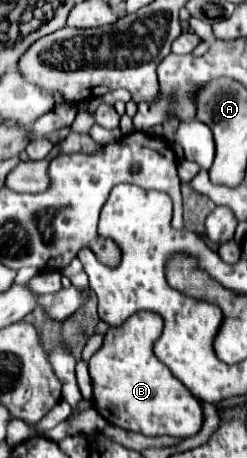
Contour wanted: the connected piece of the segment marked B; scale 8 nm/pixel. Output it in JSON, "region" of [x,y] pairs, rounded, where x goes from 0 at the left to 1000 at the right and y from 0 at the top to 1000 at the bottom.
{"region":[[[543,683],[486,714],[445,714],[421,731],[413,758],[372,775],[356,806],[372,823],[381,893],[470,932],[551,941],[599,954],[696,950],[769,954],[818,937],[826,902],[810,876],[745,854],[737,836],[704,828],[623,775],[615,758],[656,727],[656,697],[632,683]]]}

